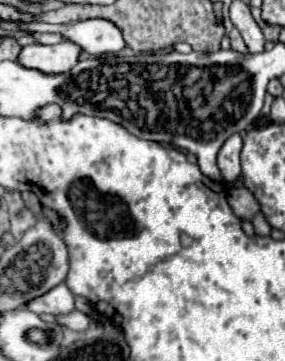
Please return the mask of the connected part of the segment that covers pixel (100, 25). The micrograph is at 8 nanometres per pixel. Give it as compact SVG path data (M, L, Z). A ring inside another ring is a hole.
M86 19L68 25L53 25L43 22L16 22L21 31L40 33L62 33L66 39L82 47L82 51L102 57L108 53L118 53L126 47L120 29L106 19Z

